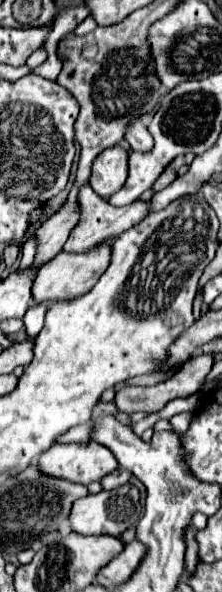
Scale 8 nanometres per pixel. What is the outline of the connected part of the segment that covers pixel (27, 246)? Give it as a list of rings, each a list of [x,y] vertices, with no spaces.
[[[33,239],[31,241],[25,241],[23,247],[21,247],[21,263],[19,263],[19,271],[23,271],[23,267],[29,267],[33,263],[33,257],[35,257],[35,247],[33,245]]]

